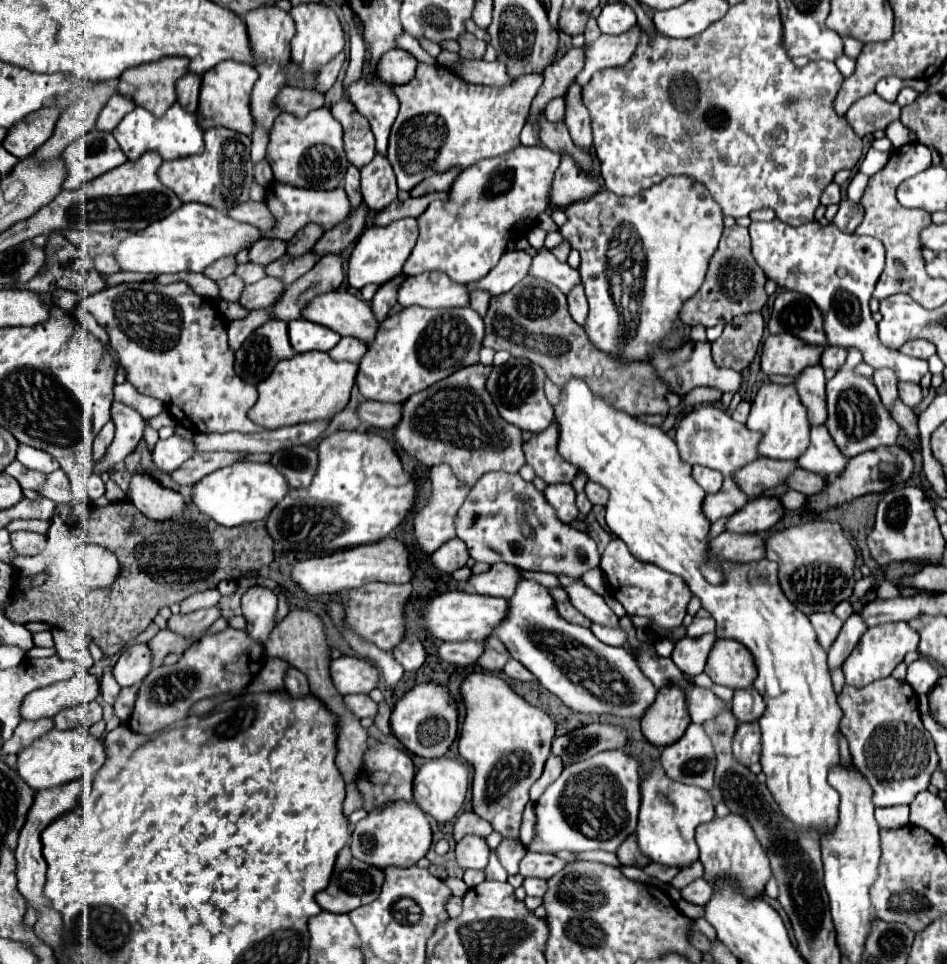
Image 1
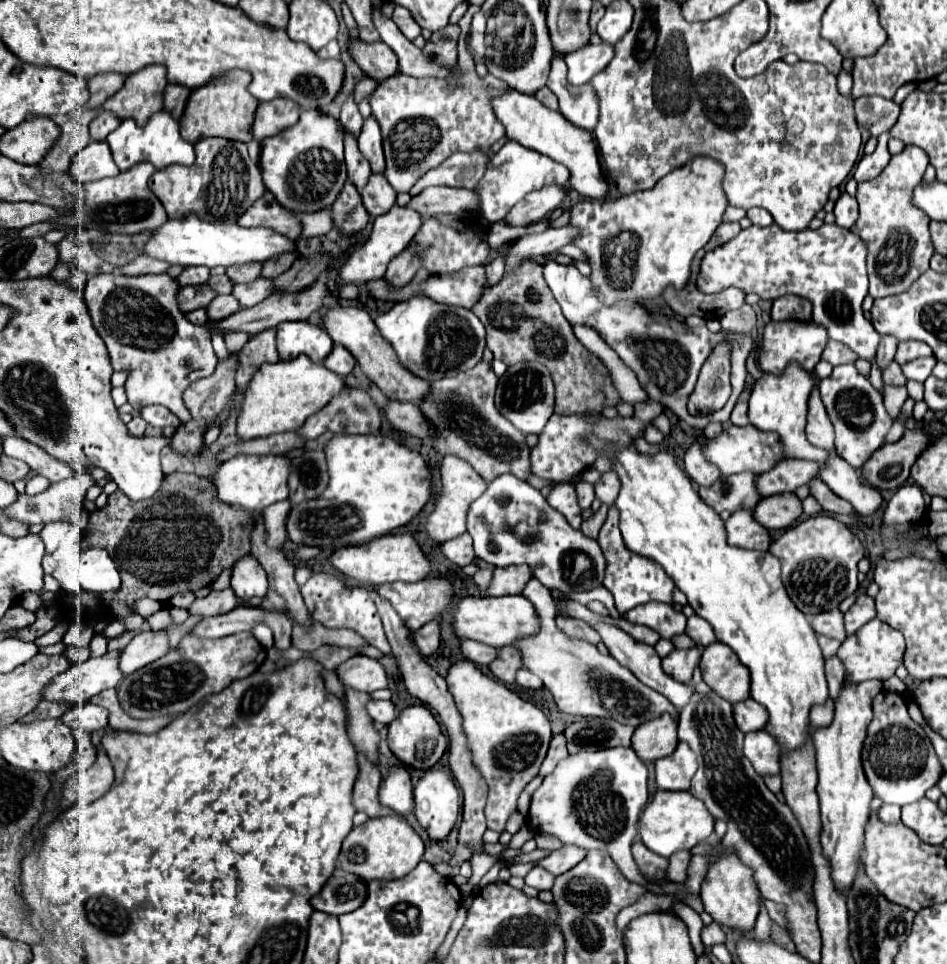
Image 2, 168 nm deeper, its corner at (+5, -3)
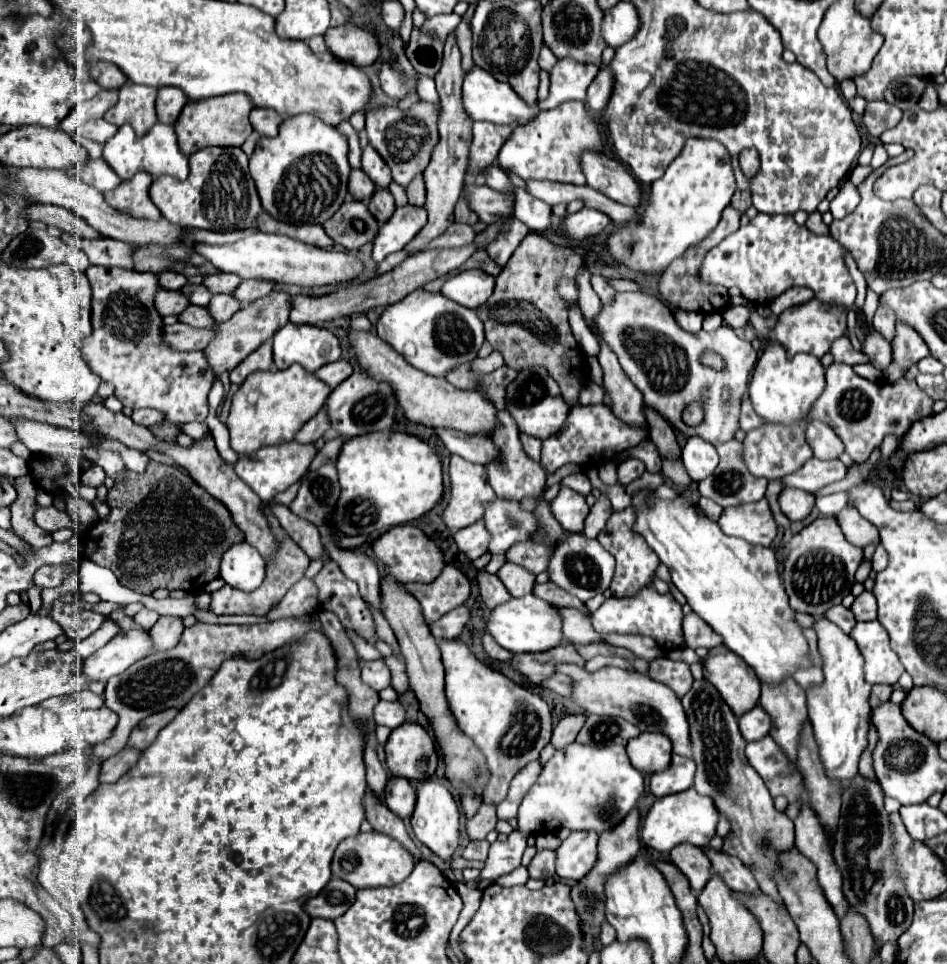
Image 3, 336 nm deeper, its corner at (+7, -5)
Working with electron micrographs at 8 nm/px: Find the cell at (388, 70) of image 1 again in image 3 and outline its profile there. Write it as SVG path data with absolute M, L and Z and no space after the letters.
M344 24L338 28L330 28L328 34L324 34L324 40L332 54L358 68L374 64L380 56L378 38L358 26Z

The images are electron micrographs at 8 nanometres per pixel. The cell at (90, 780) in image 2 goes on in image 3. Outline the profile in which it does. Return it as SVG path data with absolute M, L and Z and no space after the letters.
M120 750L118 754L110 756L108 760L102 762L100 766L100 774L98 774L98 780L102 784L108 784L108 782L116 782L124 772L128 772L136 760L138 760L138 750Z

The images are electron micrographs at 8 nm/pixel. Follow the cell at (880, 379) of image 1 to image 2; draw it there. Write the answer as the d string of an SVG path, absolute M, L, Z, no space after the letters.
M882 336L880 344L878 344L878 352L876 352L876 358L878 358L878 366L880 368L888 366L894 360L896 346L898 346L898 340L894 340L894 336Z

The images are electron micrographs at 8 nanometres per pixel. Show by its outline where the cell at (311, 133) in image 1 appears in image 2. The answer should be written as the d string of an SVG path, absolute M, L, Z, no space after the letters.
M302 110L300 120L294 126L262 140L260 172L264 186L286 210L302 214L328 208L346 182L342 124L320 110Z

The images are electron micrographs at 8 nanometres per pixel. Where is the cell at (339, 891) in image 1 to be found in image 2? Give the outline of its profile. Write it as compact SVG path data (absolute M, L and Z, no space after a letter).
M336 868L326 886L318 896L310 900L314 910L326 912L326 914L346 914L356 908L360 908L366 900L366 882L360 880L358 876L344 872L342 868Z

